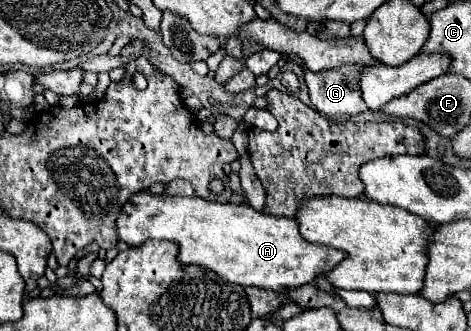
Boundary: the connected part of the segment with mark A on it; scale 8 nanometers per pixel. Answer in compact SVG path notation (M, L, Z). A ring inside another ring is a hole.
M149 190L133 194L123 206L117 218L117 236L129 246L143 246L147 240L175 242L179 244L177 260L183 266L195 264L233 284L275 292L309 284L345 258L341 250L305 242L297 232L295 218L267 216L247 204L213 202L197 196L179 198L151 194Z

